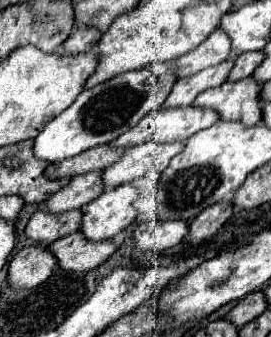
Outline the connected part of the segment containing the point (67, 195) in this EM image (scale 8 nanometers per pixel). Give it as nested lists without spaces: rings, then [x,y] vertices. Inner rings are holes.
[[[93,170],[87,174],[75,176],[65,188],[61,188],[57,194],[53,194],[41,208],[59,214],[59,212],[87,206],[97,196],[101,196],[105,190],[101,174],[103,174],[103,170]]]

